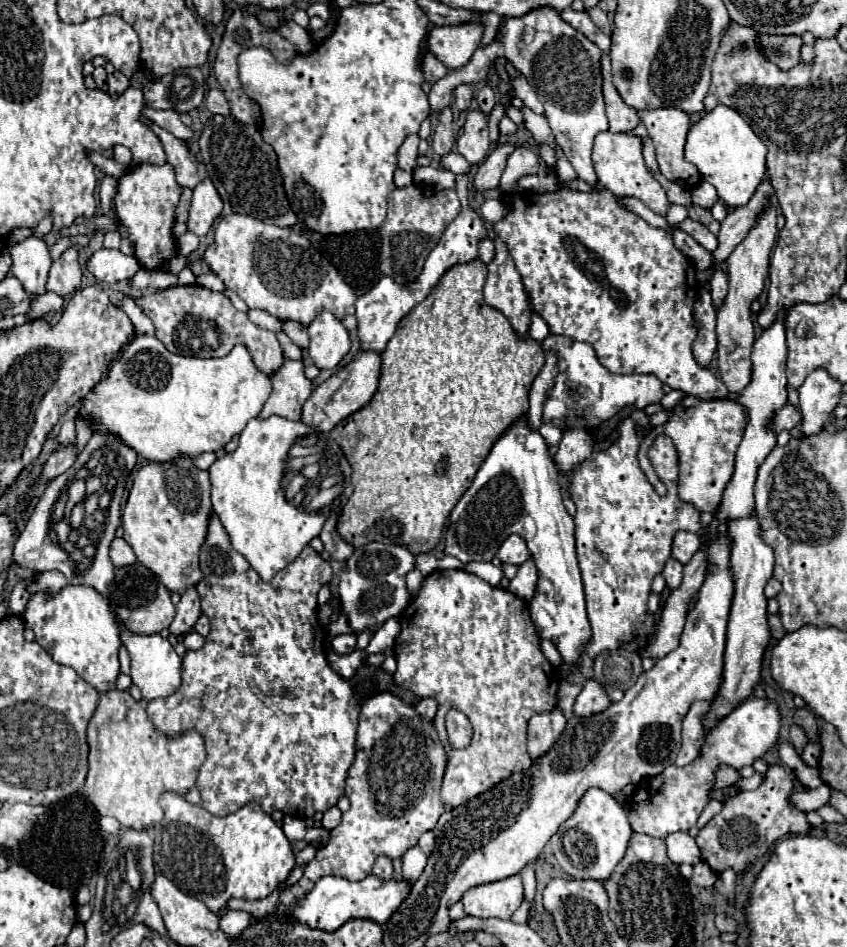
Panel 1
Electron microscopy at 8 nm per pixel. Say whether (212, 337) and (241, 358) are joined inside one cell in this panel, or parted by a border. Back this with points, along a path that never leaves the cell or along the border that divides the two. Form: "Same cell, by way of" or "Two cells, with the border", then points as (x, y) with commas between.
Two cells, with the border (154, 336), (165, 345), (167, 351), (185, 357), (224, 357), (231, 352), (235, 345), (245, 344), (253, 356), (255, 365), (263, 373), (271, 376)

